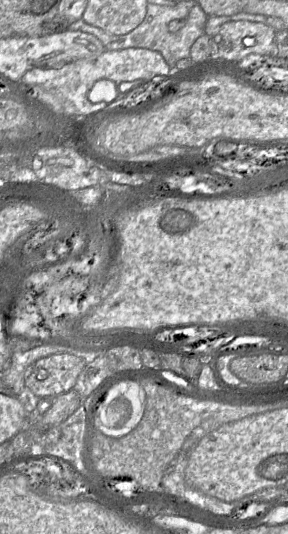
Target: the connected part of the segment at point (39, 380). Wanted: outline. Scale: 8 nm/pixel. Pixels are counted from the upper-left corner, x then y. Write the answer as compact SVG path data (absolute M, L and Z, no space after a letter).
M69 353L40 358L26 368L25 385L40 398L60 395L74 388L85 365L84 359Z

